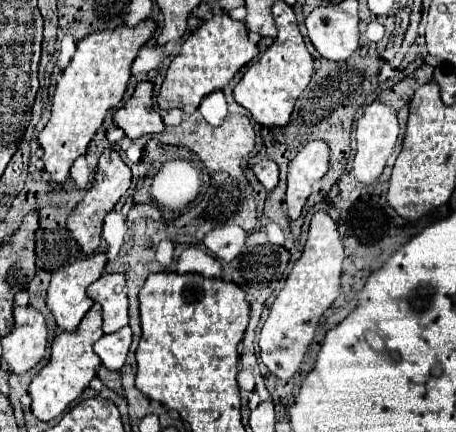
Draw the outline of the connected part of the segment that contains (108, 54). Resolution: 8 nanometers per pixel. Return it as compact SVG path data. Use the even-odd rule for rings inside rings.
M145 18L137 26L119 24L115 28L91 32L89 36L77 42L77 52L57 82L51 120L37 136L45 152L43 154L45 170L51 174L53 182L67 180L71 164L81 154L87 152L87 146L95 130L103 124L107 116L107 110L121 102L131 76L131 64L139 48L151 38L155 28L157 28L155 20Z

